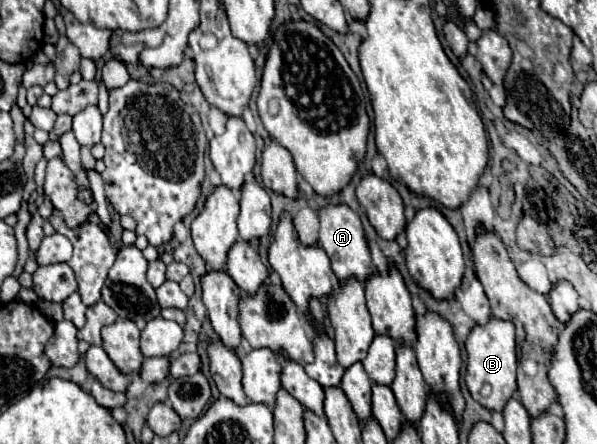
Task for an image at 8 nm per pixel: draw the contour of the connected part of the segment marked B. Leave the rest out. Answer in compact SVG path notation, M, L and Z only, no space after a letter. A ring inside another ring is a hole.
M491 316L487 320L487 324L473 326L467 340L465 340L465 350L467 350L465 384L471 392L471 396L479 404L483 404L485 408L501 412L505 402L517 390L517 382L515 382L517 356L515 356L515 328L513 328L513 322Z

